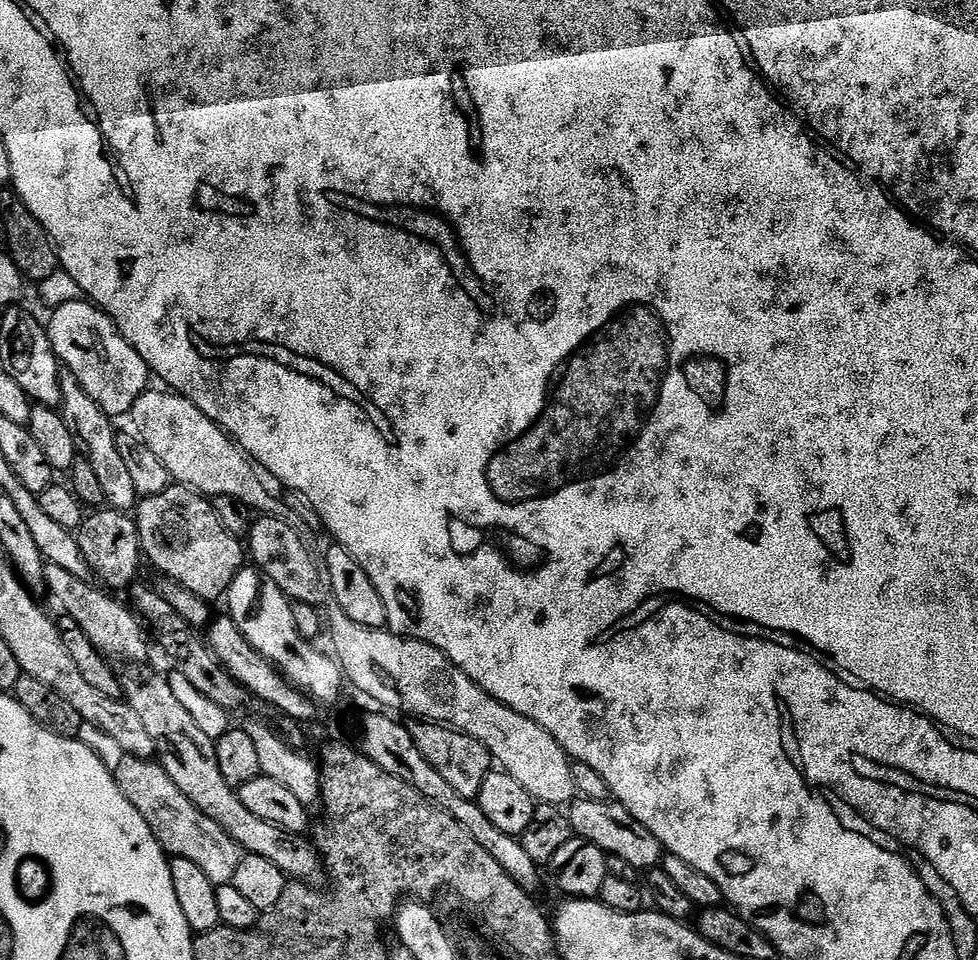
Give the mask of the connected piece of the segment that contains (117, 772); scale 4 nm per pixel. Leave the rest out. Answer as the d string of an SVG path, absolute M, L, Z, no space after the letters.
M125 755L124 760L114 764L114 775L122 794L146 818L146 826L154 834L156 841L164 847L165 853L172 858L186 858L194 862L206 873L206 878L214 885L231 884L234 878L234 870L238 870L242 850L218 826L218 822L210 822L174 782L170 782L170 774L155 759L143 760L141 756Z

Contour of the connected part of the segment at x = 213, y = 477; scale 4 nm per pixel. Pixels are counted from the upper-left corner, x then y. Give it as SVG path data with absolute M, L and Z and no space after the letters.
M152 388L140 395L132 407L130 421L135 435L162 458L162 466L166 466L169 477L177 485L209 498L233 496L246 502L257 513L284 516L283 502L264 489L263 482L252 473L253 465L236 447L232 437L206 418L206 414L202 414L202 410L185 396L171 390L163 391Z

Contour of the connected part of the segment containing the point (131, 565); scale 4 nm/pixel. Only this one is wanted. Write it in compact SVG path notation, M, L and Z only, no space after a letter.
M110 507L93 511L85 515L82 526L76 529L74 535L78 542L78 550L82 550L82 555L86 557L93 577L105 589L125 588L128 590L137 583L136 575L140 572L140 560L142 564L142 549L138 526L129 513L117 512Z

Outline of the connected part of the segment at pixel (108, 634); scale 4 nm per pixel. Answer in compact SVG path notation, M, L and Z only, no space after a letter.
M48 564L44 569L44 587L47 595L52 595L60 603L61 610L65 612L63 615L74 621L82 634L86 634L86 638L90 638L90 642L94 642L96 649L104 653L109 661L128 660L124 662L132 666L140 666L147 661L144 659L148 656L149 641L146 639L145 625L126 604L124 606L112 597L115 595L95 583L74 578L74 574L53 564Z

